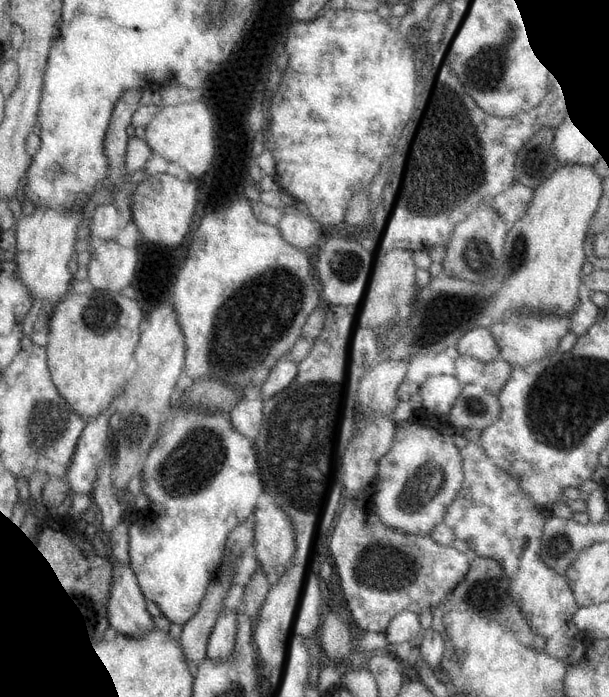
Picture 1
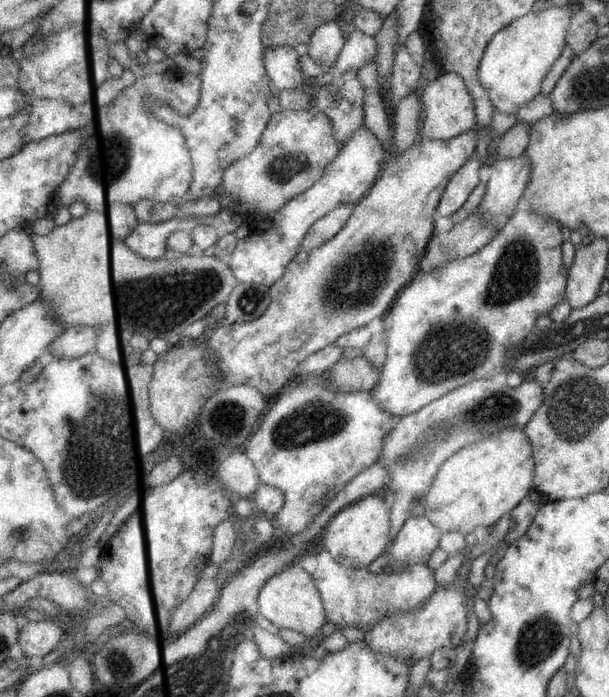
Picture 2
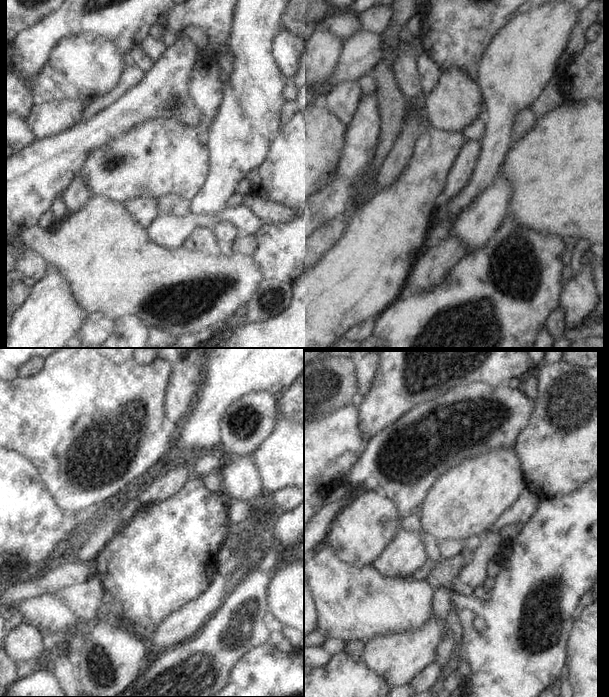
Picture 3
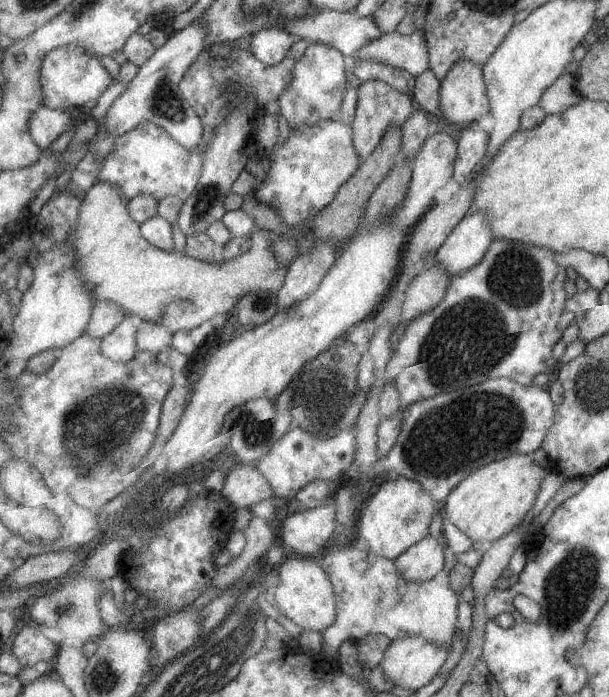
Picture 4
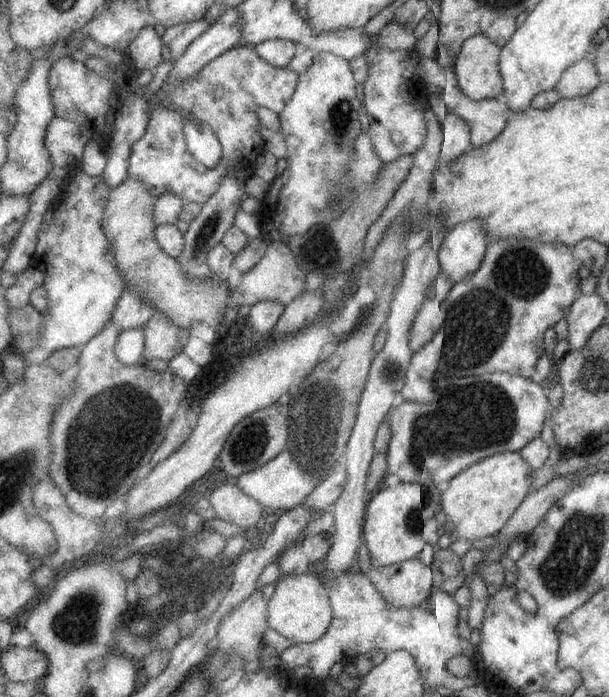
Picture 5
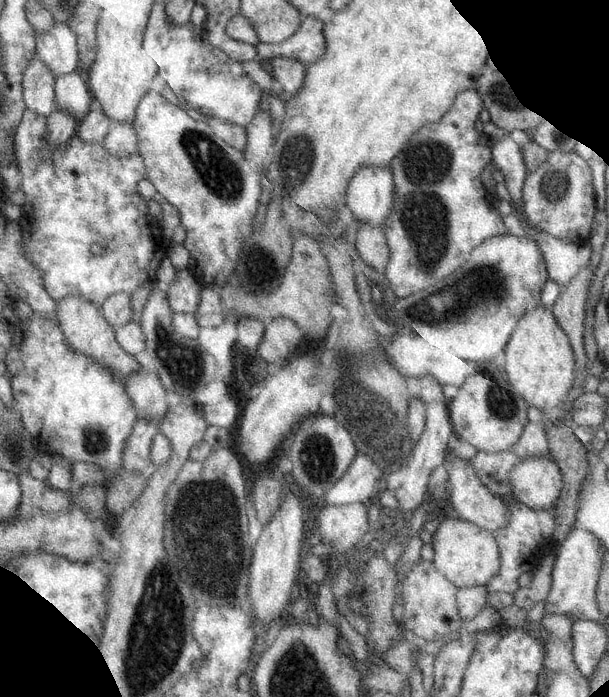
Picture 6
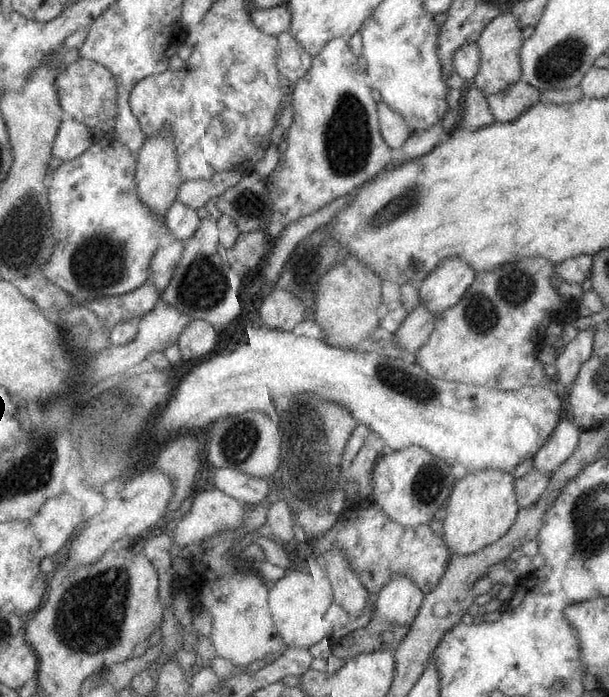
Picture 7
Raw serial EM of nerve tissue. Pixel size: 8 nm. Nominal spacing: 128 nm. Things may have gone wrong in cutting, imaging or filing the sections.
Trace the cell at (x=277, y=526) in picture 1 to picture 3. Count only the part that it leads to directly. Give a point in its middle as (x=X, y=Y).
(x=464, y=162)

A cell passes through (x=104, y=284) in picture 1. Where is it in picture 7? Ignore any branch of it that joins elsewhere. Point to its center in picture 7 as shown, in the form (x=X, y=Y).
(x=401, y=604)

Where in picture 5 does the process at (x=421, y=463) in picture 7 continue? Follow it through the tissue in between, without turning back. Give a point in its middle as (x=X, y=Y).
(x=402, y=521)

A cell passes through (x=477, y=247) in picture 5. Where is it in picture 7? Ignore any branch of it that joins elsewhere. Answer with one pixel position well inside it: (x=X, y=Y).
(x=444, y=290)

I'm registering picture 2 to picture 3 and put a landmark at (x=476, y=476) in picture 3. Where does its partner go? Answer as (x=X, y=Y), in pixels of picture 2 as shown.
(x=486, y=473)

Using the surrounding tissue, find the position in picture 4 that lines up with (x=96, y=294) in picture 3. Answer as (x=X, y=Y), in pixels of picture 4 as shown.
(x=83, y=298)

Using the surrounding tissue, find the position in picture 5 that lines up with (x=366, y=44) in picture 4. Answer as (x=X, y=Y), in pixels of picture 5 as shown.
(x=373, y=53)

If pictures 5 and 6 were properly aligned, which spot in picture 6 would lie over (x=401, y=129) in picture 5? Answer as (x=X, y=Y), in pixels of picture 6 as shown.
(x=228, y=101)

